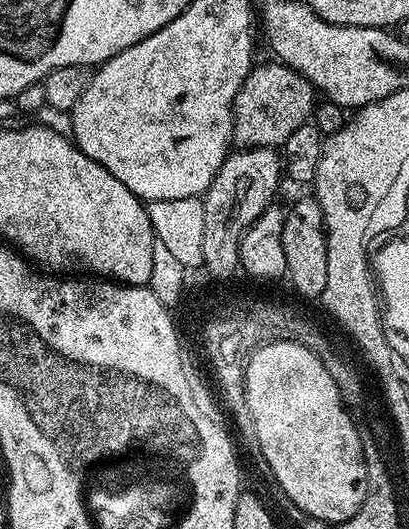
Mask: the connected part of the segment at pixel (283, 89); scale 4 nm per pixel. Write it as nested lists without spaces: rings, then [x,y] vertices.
[[[274,59],[267,65],[255,64],[234,100],[233,144],[243,149],[281,147],[296,127],[311,120],[314,97],[314,85],[296,70]]]

